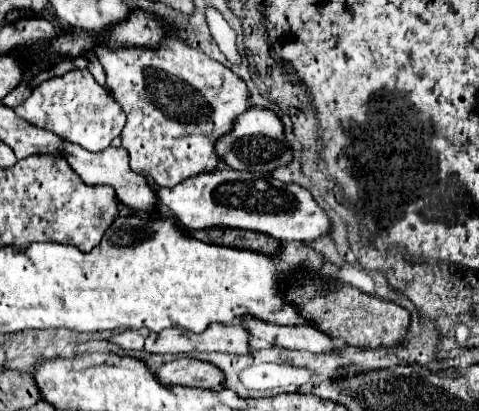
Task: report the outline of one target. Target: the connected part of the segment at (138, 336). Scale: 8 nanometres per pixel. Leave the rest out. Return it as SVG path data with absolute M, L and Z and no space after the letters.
M144 327L142 329L126 329L126 331L118 333L118 335L112 335L110 341L116 343L116 345L120 345L122 349L142 349L148 333L150 331L144 329Z

